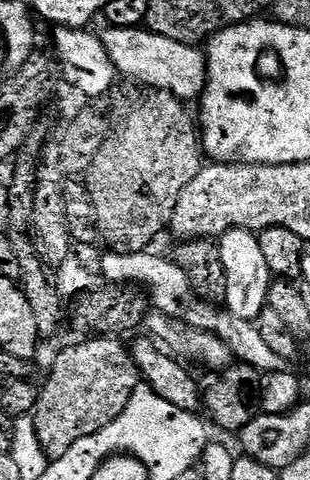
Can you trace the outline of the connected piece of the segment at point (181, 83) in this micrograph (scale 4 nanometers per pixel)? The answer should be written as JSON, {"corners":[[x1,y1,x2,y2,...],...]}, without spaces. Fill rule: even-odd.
{"corners":[[109,26,100,38,107,54,116,65,117,72,140,83,148,84,151,90,165,90,185,103,197,100,204,91,207,81,207,58,193,45,180,44,152,33,144,27,114,28]]}

